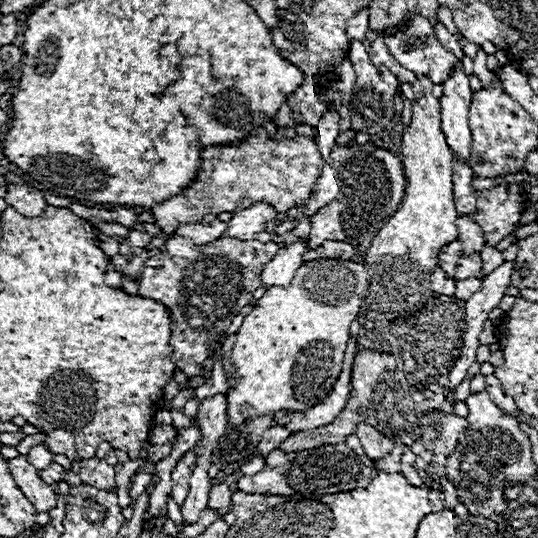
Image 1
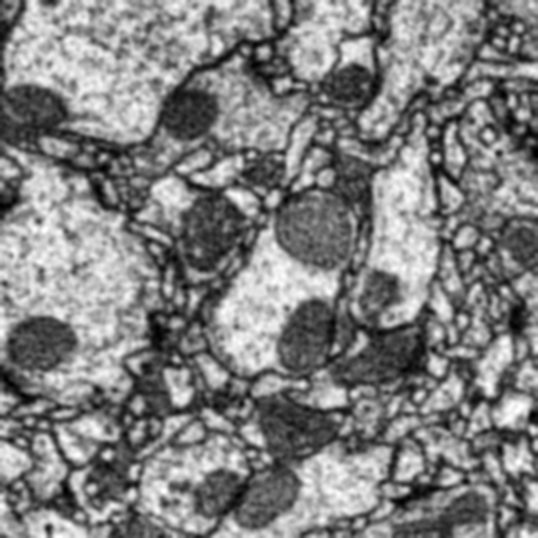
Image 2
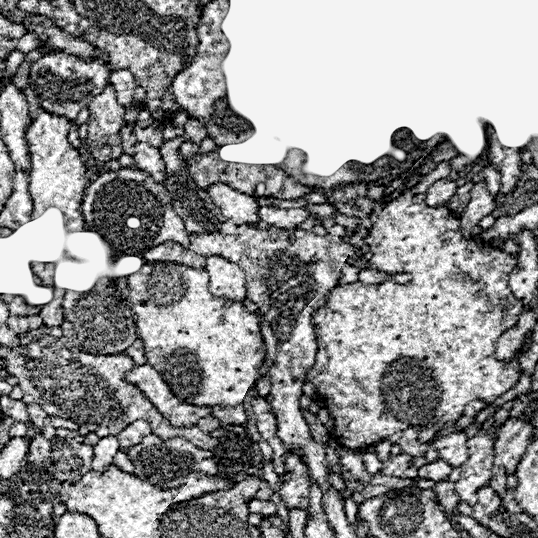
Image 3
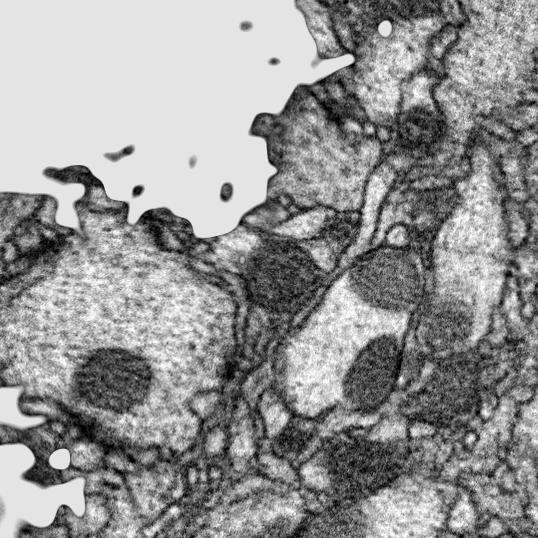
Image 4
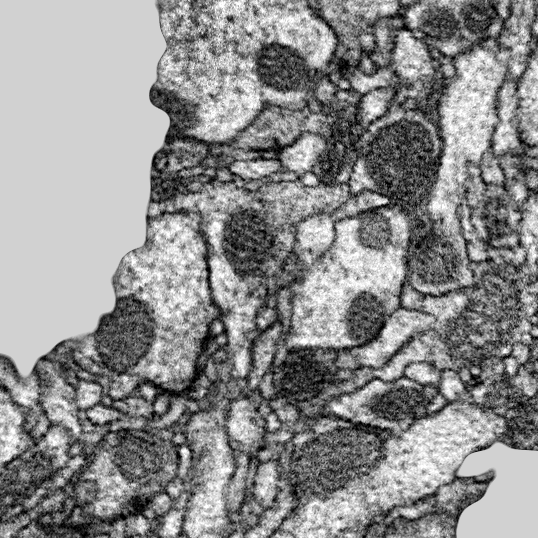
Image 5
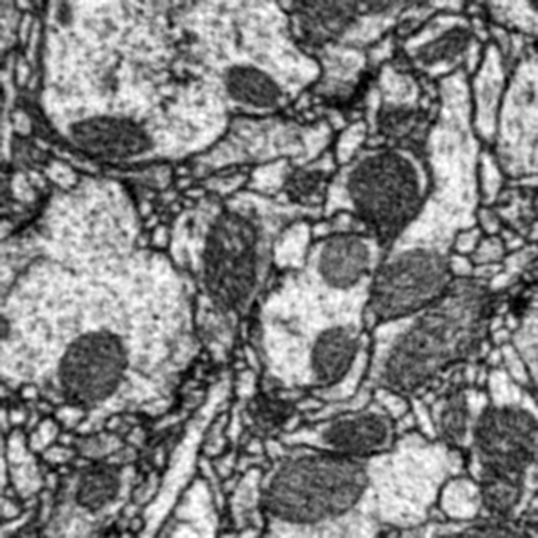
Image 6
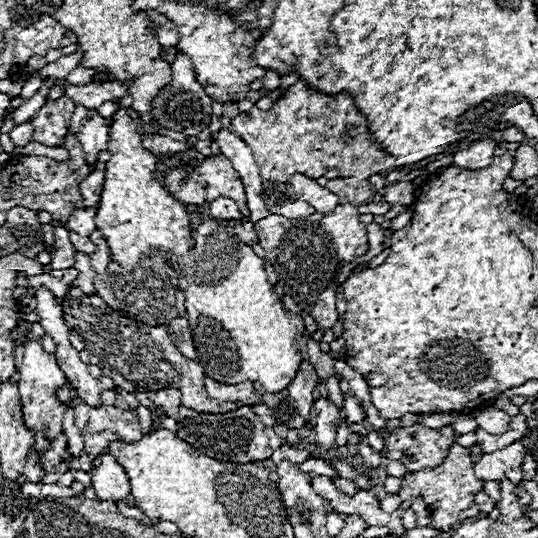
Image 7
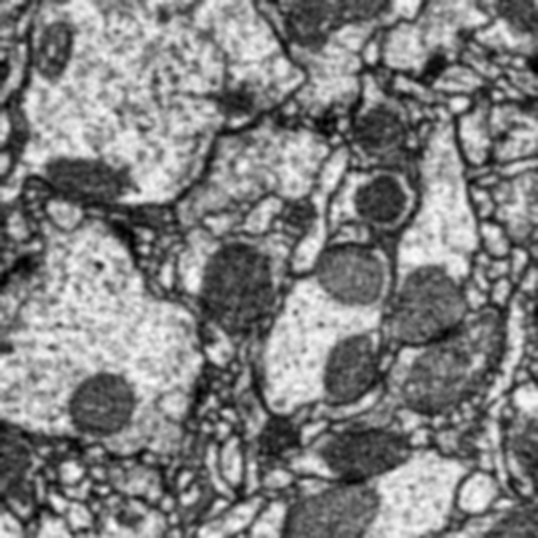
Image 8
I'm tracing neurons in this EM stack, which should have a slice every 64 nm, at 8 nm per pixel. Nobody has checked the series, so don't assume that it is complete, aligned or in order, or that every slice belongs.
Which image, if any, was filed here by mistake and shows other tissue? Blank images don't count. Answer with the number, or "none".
none

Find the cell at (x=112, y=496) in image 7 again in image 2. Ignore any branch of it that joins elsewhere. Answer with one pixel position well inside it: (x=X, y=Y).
(x=410, y=464)

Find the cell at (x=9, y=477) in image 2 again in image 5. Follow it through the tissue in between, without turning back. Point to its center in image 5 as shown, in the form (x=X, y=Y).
(x=58, y=398)

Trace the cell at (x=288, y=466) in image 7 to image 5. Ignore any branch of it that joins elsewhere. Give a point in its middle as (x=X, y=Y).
(x=265, y=491)

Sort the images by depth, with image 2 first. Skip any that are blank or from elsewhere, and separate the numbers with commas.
2, 4, 7, 8, 1, 6, 3, 5

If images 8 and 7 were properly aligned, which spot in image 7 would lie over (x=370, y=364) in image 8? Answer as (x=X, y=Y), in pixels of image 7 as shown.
(x=198, y=343)

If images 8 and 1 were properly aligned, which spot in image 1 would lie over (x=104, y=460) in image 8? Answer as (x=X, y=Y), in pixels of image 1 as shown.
(x=67, y=451)

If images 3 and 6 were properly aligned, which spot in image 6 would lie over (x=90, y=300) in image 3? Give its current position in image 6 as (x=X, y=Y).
(x=420, y=261)

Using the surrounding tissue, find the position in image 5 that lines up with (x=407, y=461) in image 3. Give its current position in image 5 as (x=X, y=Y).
(x=127, y=405)

